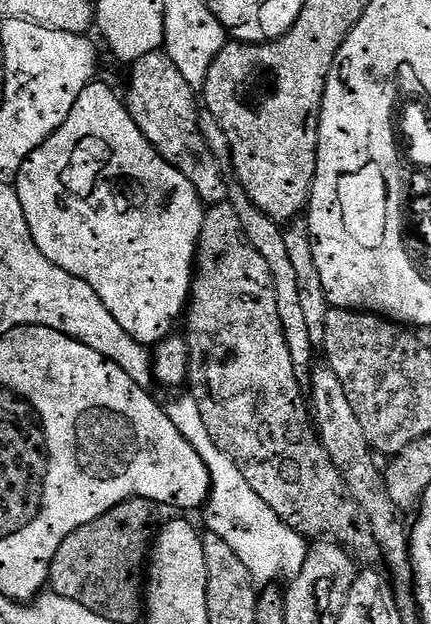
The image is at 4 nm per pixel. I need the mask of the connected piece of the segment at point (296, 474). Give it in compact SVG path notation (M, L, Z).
M227 200L207 209L204 216L204 228L198 241L196 277L190 288L188 313L184 318L184 326L186 322L187 330L187 334L184 334L184 341L188 347L188 379L190 378L190 386L194 389L191 390L192 396L200 408L200 416L204 416L204 424L208 427L212 440L216 440L218 447L237 464L244 480L248 480L248 484L252 484L252 492L256 492L256 496L260 496L260 500L264 500L264 504L268 504L268 508L272 508L272 512L276 512L276 516L280 516L284 524L291 526L296 533L301 534L307 540L336 542L340 546L345 546L359 563L374 564L370 562L378 562L382 557L382 552L376 542L372 524L363 512L362 506L350 499L350 493L346 491L346 485L336 464L332 464L328 452L324 452L322 439L319 438L316 426L312 421L312 410L308 405L303 383L299 382L296 376L296 368L292 364L292 356L288 352L288 340L284 340L284 328L280 324L280 308L276 308L276 284L272 280L272 268L268 268L268 260L264 260L264 256L260 256L260 252L256 252L256 248L252 248L252 244L244 232L244 224L238 215L239 207L233 206L232 203L233 201Z

